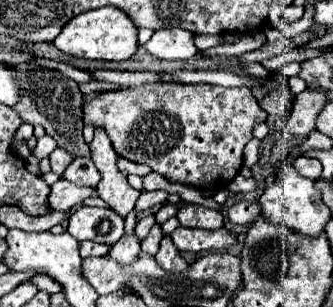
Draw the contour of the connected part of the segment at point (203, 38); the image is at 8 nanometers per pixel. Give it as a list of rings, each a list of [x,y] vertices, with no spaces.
[[[198,35],[196,39],[196,47],[202,51],[202,49],[208,49],[208,47],[214,47],[214,45],[220,45],[222,43],[222,39],[216,35]]]

